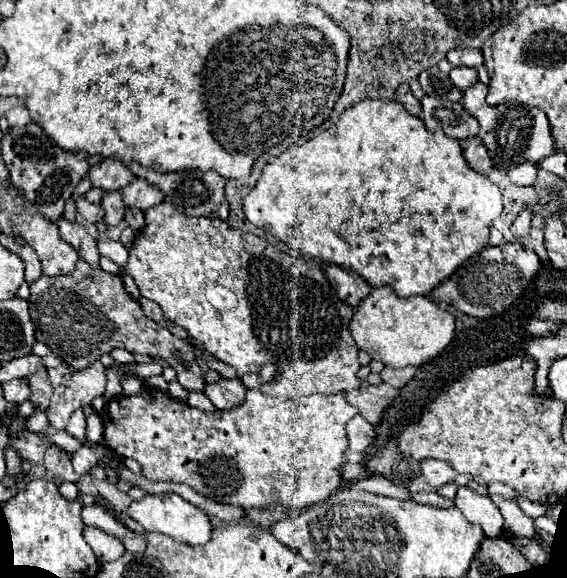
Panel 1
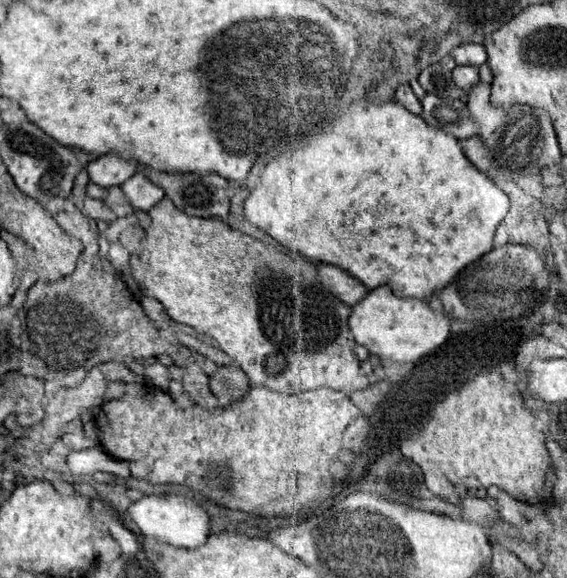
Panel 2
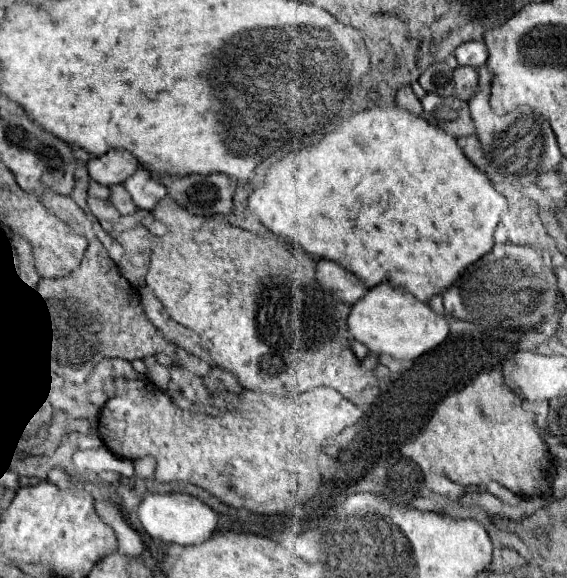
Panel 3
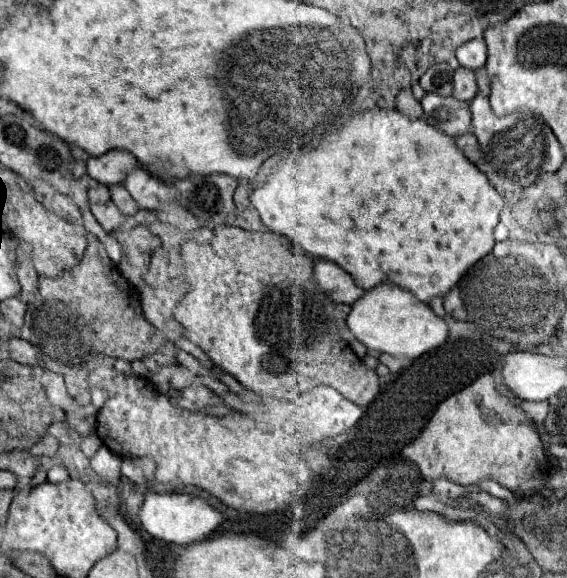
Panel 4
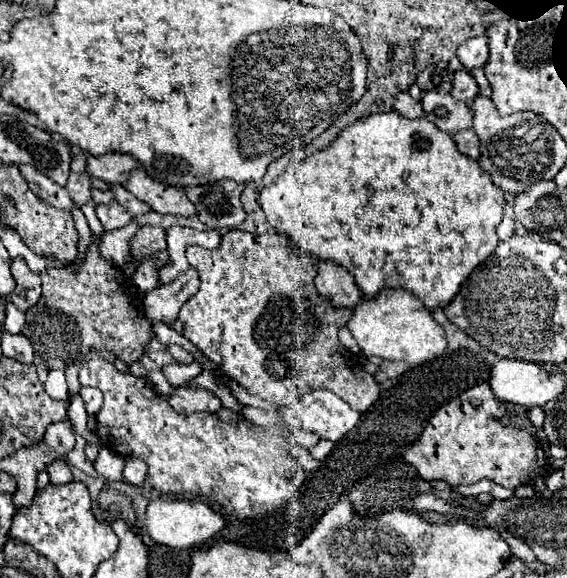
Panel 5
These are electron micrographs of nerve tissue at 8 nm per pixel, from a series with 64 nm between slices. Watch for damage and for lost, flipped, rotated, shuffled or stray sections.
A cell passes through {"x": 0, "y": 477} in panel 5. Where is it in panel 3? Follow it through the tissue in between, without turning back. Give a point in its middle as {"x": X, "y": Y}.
{"x": 10, "y": 478}

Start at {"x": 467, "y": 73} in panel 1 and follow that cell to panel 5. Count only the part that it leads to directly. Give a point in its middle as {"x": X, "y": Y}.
{"x": 465, "y": 89}

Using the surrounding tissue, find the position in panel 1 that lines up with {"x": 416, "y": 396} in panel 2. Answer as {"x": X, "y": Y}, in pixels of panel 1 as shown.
{"x": 418, "y": 396}

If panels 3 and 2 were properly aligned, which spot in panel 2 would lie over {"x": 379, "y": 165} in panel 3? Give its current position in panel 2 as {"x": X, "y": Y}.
{"x": 376, "y": 168}

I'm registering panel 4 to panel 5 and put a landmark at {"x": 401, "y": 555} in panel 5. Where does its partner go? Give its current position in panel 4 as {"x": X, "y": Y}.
{"x": 403, "y": 558}

